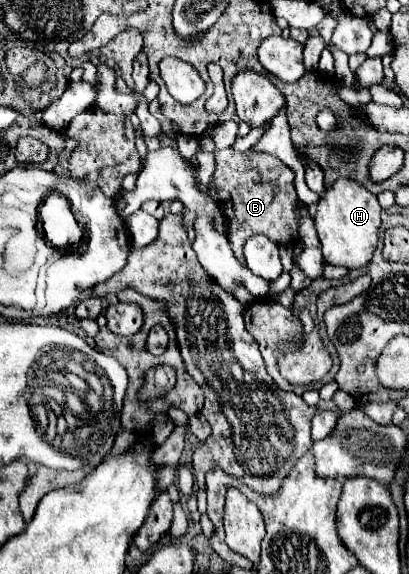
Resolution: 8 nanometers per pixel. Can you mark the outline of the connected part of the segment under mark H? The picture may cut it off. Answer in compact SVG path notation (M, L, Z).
M338 179L330 189L326 189L322 199L318 201L318 209L314 215L318 239L322 243L320 249L322 249L324 263L346 267L346 269L366 267L378 243L380 211L382 207L378 199L366 187L360 187L356 181Z

